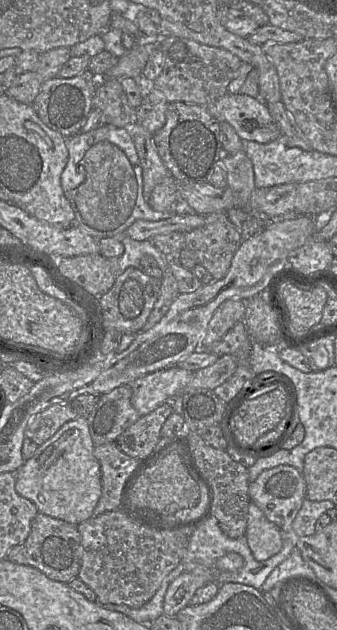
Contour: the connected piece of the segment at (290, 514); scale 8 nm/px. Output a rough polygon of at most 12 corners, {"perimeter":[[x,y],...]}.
{"perimeter":[[279,465],[249,485],[253,501],[283,534],[306,498],[303,475]]}

